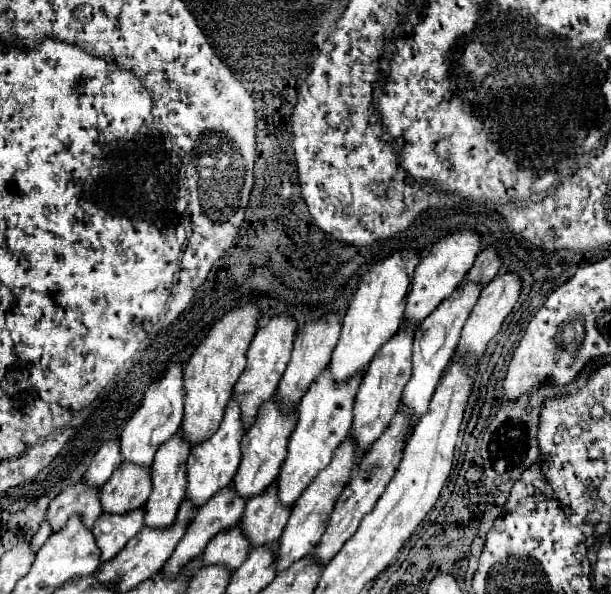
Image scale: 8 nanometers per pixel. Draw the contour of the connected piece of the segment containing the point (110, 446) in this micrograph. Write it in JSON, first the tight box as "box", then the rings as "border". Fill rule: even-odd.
{"box":[84,440,122,488],"border":[[[118,440],[104,442],[100,446],[100,450],[96,452],[90,468],[86,470],[84,482],[88,482],[88,486],[92,486],[92,488],[102,488],[120,464],[122,464],[122,456],[120,456]]]}

